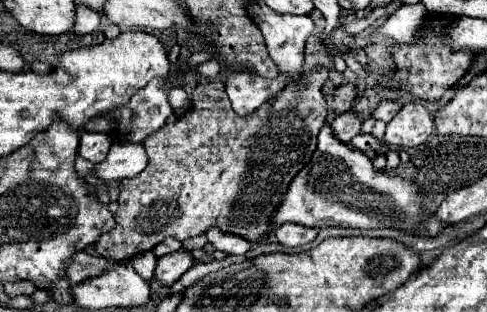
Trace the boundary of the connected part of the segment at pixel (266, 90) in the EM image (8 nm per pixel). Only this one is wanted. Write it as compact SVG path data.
M233 71L225 85L227 85L227 95L231 99L233 111L239 117L249 117L263 103L275 99L283 91L285 79L281 77L265 79L251 71Z

